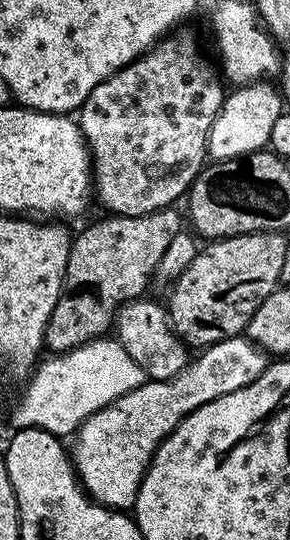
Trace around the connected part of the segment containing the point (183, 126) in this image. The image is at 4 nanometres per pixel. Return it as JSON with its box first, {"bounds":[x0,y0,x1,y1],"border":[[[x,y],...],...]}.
{"bounds":[77,31,225,216],"border":[[[172,31],[129,66],[105,78],[77,110],[77,123],[91,154],[93,192],[108,213],[144,216],[170,208],[174,200],[182,201],[188,195],[191,183],[208,163],[209,130],[223,105],[225,84],[216,65],[199,53],[194,34],[183,31]]]}

